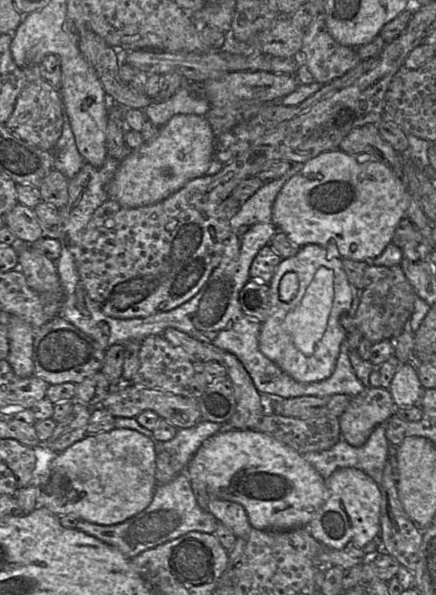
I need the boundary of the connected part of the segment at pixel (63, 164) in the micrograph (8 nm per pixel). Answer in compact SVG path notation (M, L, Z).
M64 108L62 133L52 152L55 156L55 169L67 179L73 178L85 164L77 149L70 121Z

